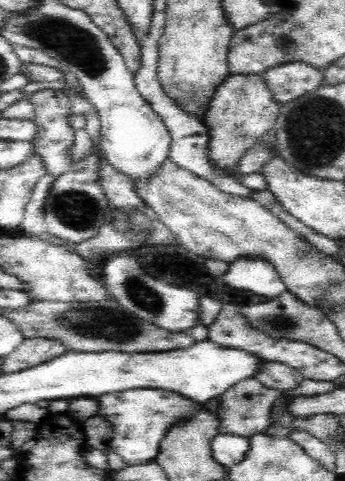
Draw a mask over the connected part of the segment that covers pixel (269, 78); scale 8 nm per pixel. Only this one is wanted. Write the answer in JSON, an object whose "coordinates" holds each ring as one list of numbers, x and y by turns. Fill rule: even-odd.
{"coordinates":[[303,63,280,65,262,75,263,85,275,105,282,108,323,85,323,75]]}

